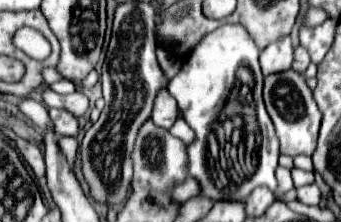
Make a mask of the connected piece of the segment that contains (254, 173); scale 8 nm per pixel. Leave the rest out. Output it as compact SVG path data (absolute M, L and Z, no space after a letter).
M223 24L211 34L207 34L199 46L189 54L189 58L183 62L177 76L169 82L167 90L177 100L181 116L187 120L187 124L195 130L195 140L187 146L189 156L189 176L195 178L201 186L201 196L219 202L219 200L237 200L245 202L247 196L257 186L267 186L271 192L277 190L275 180L275 168L279 158L279 142L273 130L273 122L261 102L257 102L255 108L255 120L249 116L249 132L243 124L241 128L235 126L233 130L239 130L239 134L225 136L225 128L219 122L219 114L223 110L223 104L227 102L229 90L233 88L235 70L239 66L249 66L255 76L255 100L261 94L261 82L263 74L259 68L259 48L253 44L249 34L245 34L243 26Z

